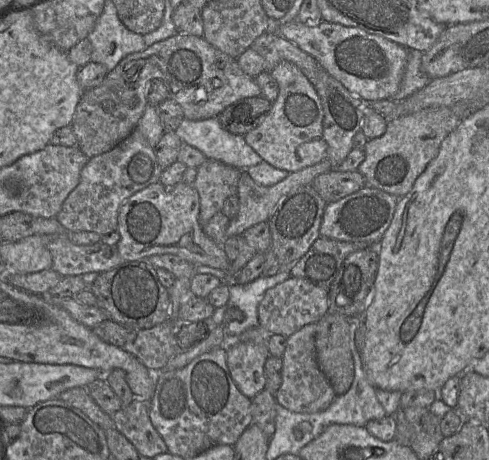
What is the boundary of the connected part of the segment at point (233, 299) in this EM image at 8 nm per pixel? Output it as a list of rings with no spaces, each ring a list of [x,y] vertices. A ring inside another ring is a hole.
[[[281,270],[273,276],[260,276],[247,284],[227,283],[230,292],[227,306],[215,308],[212,316],[204,323],[208,329],[223,326],[225,336],[238,336],[250,328],[258,327],[258,306],[265,292],[290,276],[290,270]],[[233,307],[239,308],[244,313],[244,320],[225,321],[226,310]]]

